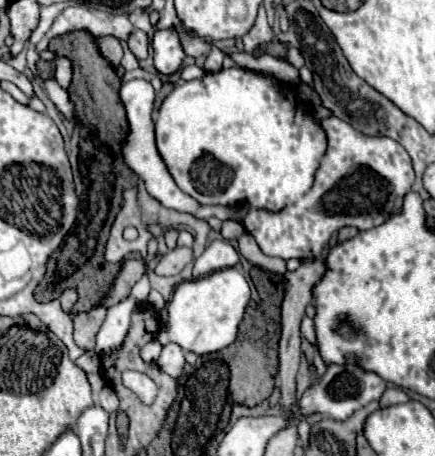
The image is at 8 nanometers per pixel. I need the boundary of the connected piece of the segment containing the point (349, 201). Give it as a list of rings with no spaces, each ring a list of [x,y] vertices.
[[[335,116],[319,124],[327,136],[327,150],[309,192],[299,202],[279,212],[249,210],[249,226],[257,226],[257,244],[267,256],[279,256],[283,260],[321,256],[325,242],[329,242],[339,228],[355,226],[369,230],[383,224],[389,214],[401,208],[403,194],[411,190],[415,180],[411,158],[399,142],[363,136]]]

